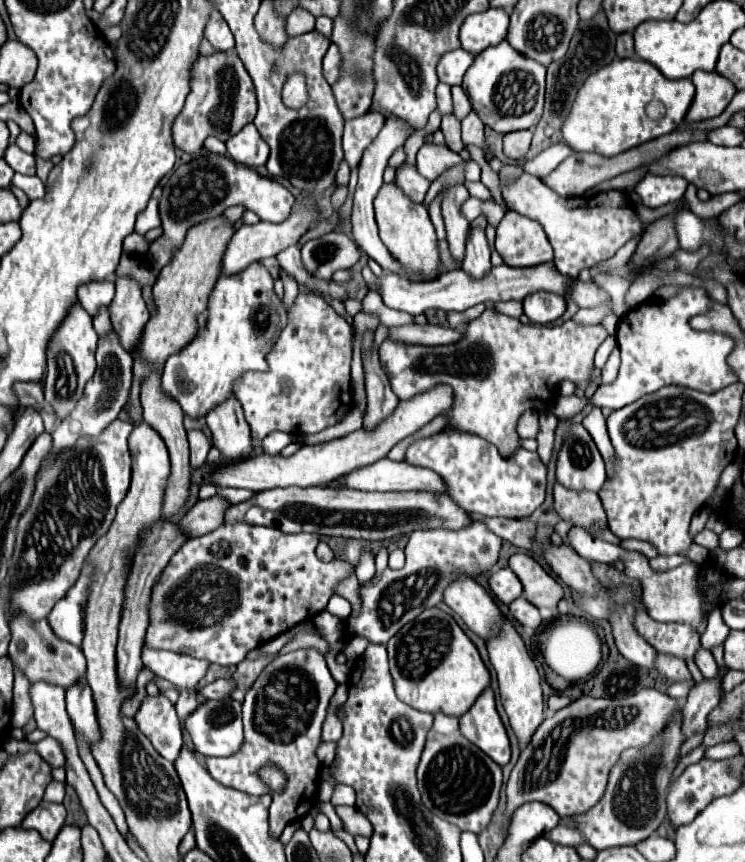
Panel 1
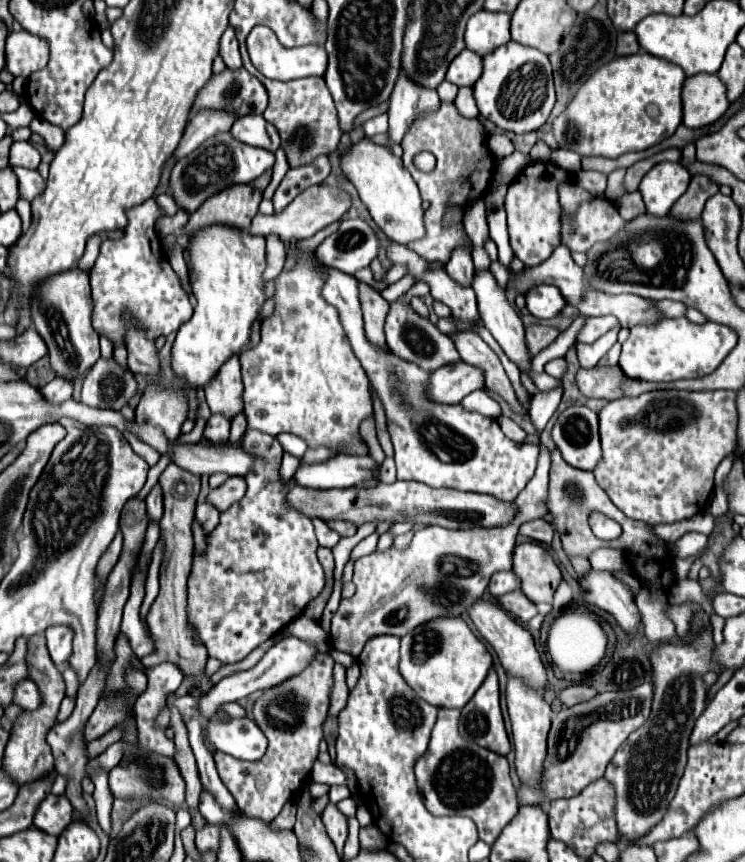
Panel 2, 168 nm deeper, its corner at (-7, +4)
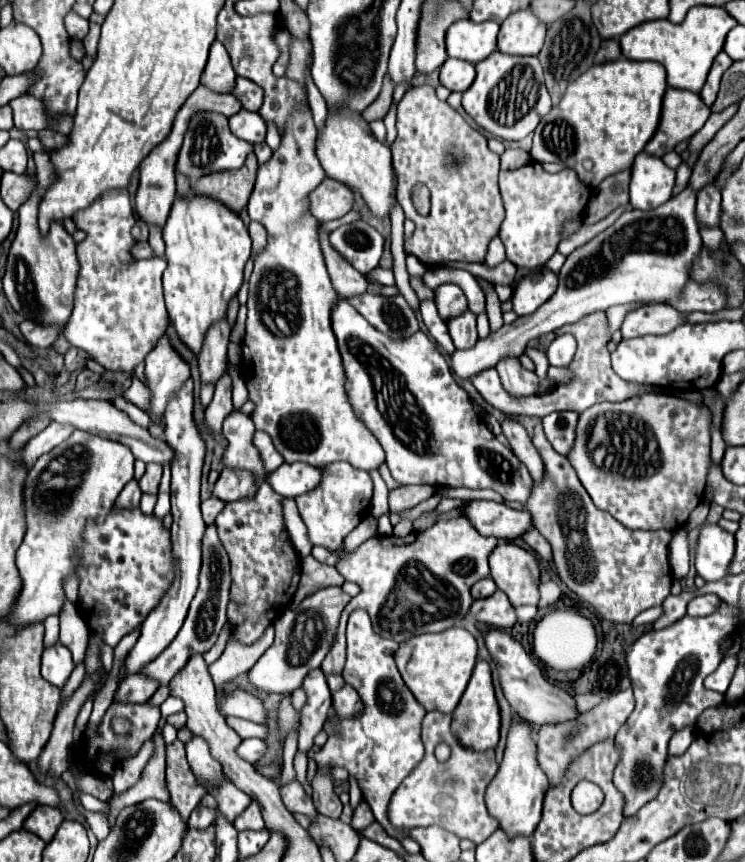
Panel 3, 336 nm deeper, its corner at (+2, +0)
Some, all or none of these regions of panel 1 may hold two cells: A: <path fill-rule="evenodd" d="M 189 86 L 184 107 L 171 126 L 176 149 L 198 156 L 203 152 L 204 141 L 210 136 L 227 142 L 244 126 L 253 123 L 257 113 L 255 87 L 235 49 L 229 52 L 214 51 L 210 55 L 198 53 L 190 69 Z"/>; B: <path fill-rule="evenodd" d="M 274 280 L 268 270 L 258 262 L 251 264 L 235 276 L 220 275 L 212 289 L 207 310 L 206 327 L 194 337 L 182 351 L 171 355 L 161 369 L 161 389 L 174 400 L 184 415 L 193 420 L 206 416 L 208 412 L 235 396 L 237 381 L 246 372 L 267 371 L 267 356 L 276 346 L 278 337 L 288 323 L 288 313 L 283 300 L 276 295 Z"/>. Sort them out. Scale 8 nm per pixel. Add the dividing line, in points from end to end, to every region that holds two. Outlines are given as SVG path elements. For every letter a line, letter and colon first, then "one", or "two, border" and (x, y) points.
A: one
B: one

